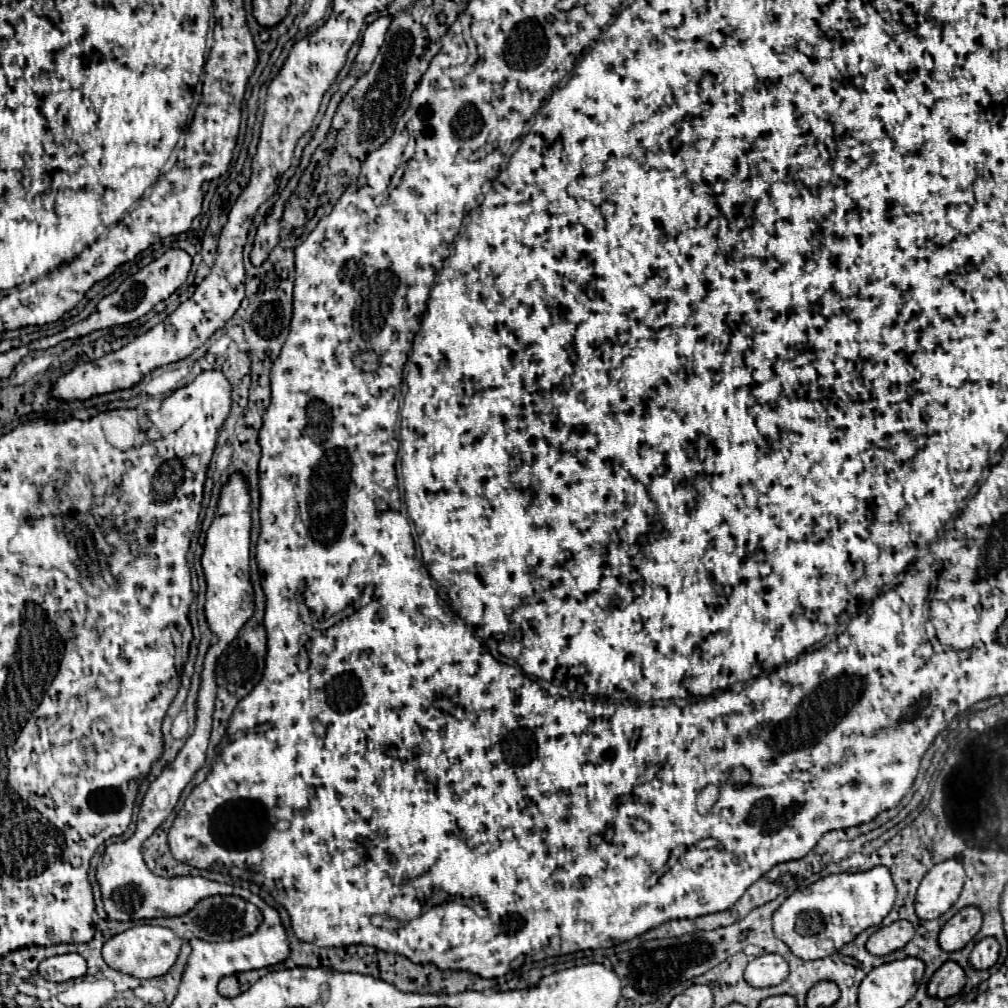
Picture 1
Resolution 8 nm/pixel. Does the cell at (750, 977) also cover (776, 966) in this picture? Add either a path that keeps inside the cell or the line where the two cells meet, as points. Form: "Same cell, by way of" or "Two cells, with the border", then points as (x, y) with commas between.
Same cell, by way of (763, 970)

